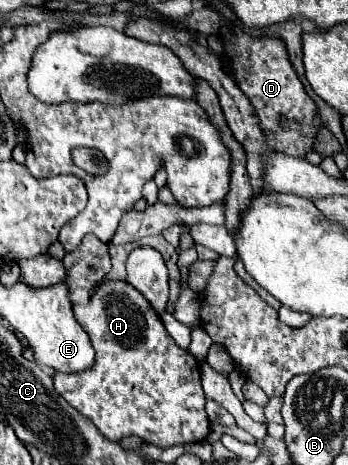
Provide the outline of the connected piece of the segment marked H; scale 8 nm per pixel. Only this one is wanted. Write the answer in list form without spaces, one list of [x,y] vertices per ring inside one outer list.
[[[103,281],[101,287],[95,289],[87,305],[75,305],[75,319],[91,337],[95,347],[95,365],[89,371],[77,373],[57,372],[53,375],[53,385],[59,395],[75,407],[81,415],[89,417],[97,429],[111,441],[119,441],[127,435],[137,435],[147,443],[155,443],[157,447],[173,447],[187,443],[201,443],[211,433],[211,421],[205,411],[207,397],[201,389],[199,363],[177,347],[177,343],[165,331],[157,311],[149,305],[149,301],[129,283],[125,281]]]

